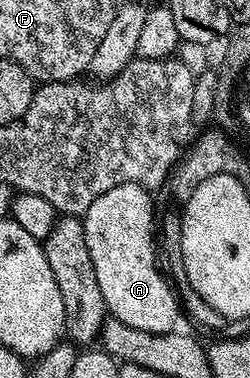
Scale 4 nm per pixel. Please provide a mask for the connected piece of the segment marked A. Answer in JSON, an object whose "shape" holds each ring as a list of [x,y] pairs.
{"shape":[[[135,183],[116,185],[116,189],[108,189],[108,193],[96,197],[96,201],[88,205],[81,220],[84,237],[88,240],[88,253],[92,253],[92,265],[96,265],[96,281],[100,285],[100,293],[104,293],[107,312],[113,318],[124,321],[124,325],[132,325],[132,329],[144,329],[144,333],[169,333],[179,326],[180,304],[167,276],[161,275],[154,264],[156,235],[154,239],[154,203],[150,195],[147,188]]]}

